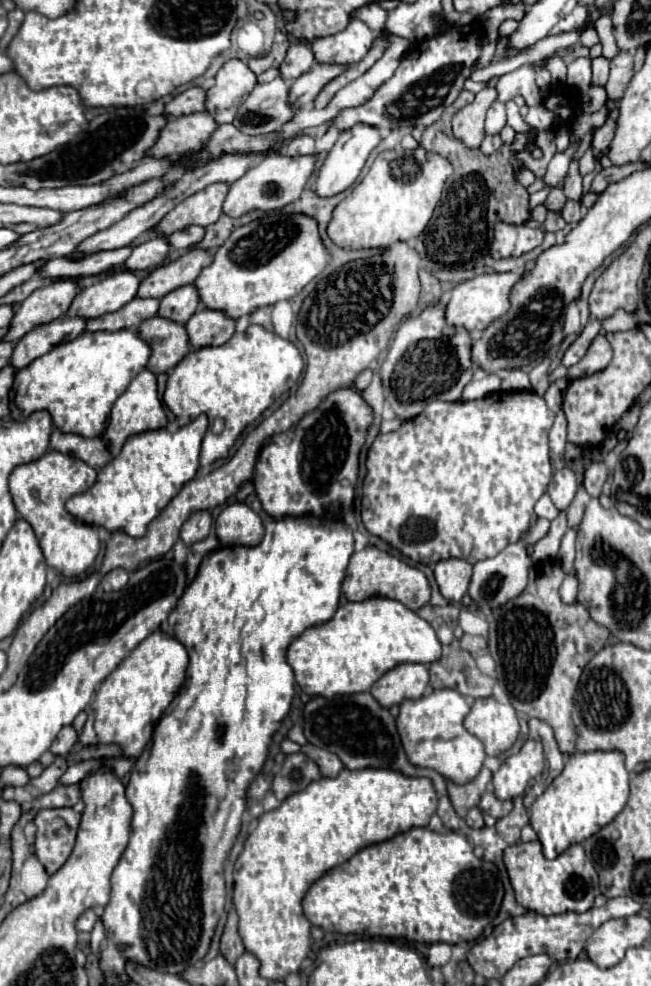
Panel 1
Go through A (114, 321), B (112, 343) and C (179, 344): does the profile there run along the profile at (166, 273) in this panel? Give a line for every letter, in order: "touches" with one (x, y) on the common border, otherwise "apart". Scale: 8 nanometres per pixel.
A: touches (147, 298)
B: apart
C: apart

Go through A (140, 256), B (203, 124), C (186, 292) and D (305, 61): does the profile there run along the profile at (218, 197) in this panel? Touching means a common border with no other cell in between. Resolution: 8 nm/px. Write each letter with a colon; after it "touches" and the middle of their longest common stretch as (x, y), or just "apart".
A: touches (160, 235)
B: apart
C: apart
D: apart

